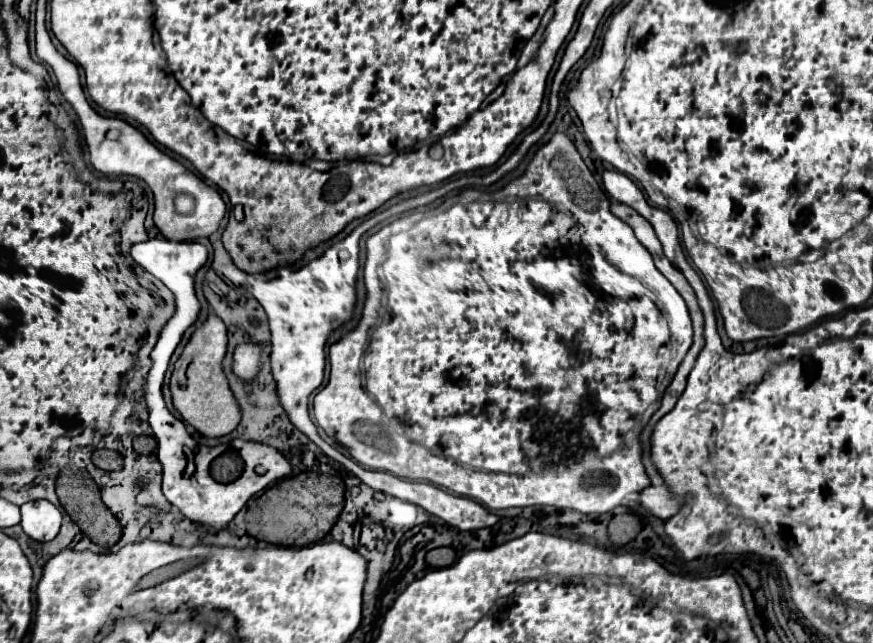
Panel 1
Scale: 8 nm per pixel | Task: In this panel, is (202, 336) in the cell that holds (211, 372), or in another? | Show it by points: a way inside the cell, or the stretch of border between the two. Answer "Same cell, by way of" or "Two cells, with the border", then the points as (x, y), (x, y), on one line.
Same cell, by way of (200, 357)

